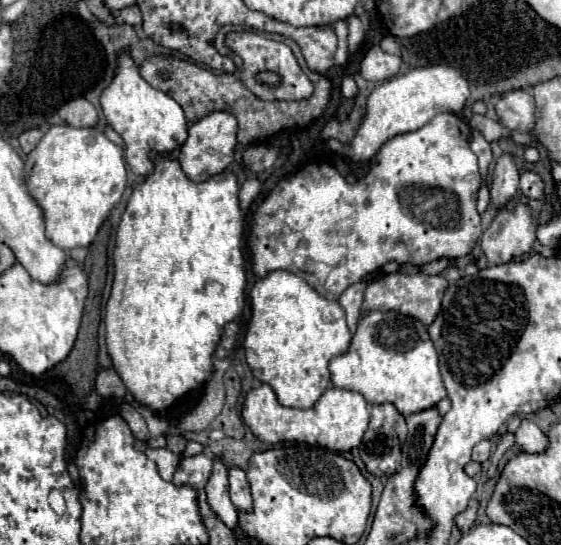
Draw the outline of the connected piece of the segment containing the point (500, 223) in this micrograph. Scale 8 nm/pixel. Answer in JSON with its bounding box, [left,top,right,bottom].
[481,204,535,264]

